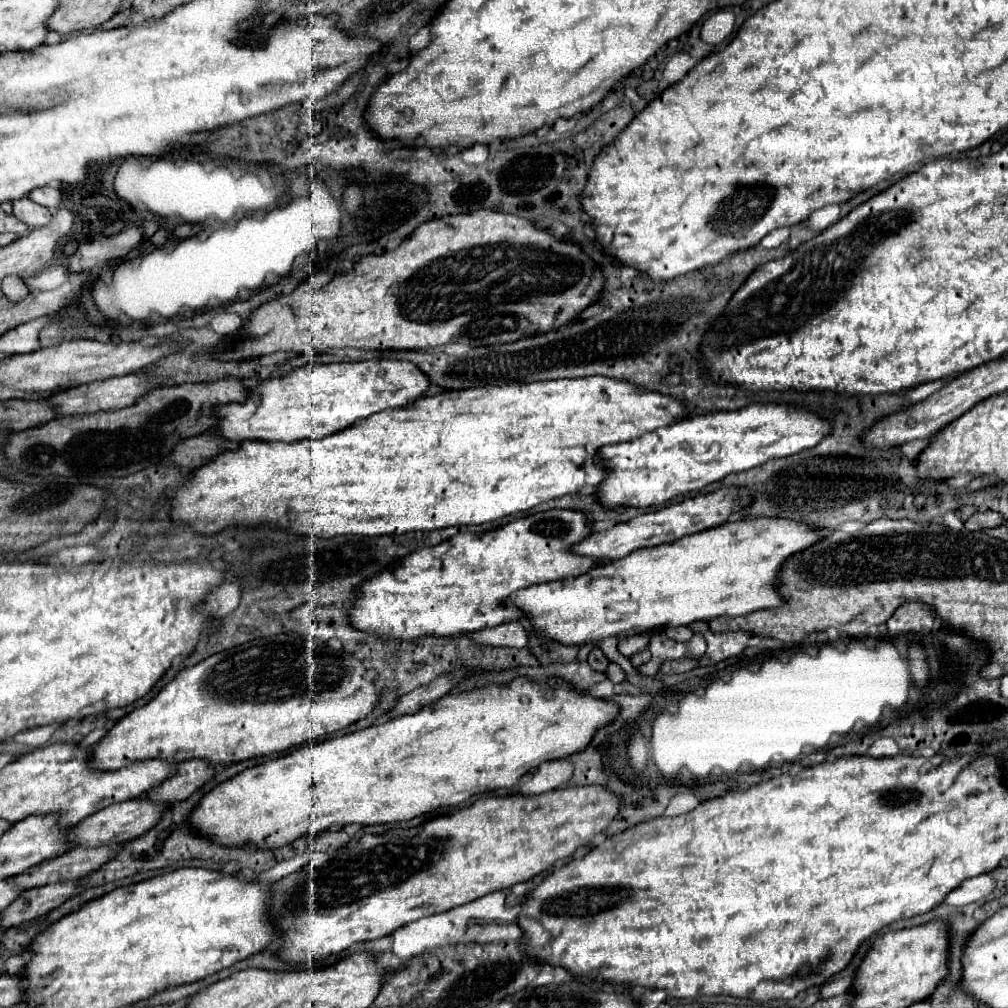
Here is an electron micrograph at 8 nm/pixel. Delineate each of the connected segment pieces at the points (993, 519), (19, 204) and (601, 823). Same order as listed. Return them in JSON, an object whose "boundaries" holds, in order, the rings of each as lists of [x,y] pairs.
{"boundaries":[[[[979,511],[968,518],[964,525],[967,531],[975,532],[1000,527],[1002,523],[1004,523],[1004,517],[1000,513],[996,513],[996,511]]],[[[28,197],[14,201],[12,207],[14,207],[14,215],[16,215],[20,221],[24,221],[28,227],[42,227],[42,225],[48,225],[50,219],[52,219],[50,209],[34,203],[34,201],[28,199]]],[[[586,785],[586,787],[564,787],[564,789],[554,789],[542,795],[504,795],[504,797],[482,797],[478,799],[472,807],[466,807],[462,811],[454,811],[450,815],[444,817],[436,817],[428,823],[422,823],[418,827],[412,829],[390,829],[386,833],[380,835],[364,835],[356,845],[350,845],[346,849],[342,849],[328,865],[324,865],[320,871],[314,867],[304,867],[298,873],[292,873],[280,881],[274,883],[274,897],[272,897],[272,919],[274,923],[282,929],[282,939],[284,939],[284,947],[278,949],[278,955],[288,961],[288,963],[304,963],[304,961],[320,961],[326,959],[332,953],[340,953],[344,949],[348,949],[354,943],[360,941],[372,941],[372,939],[380,939],[386,935],[392,935],[392,931],[396,931],[398,927],[402,927],[404,923],[412,923],[416,919],[422,917],[430,917],[442,911],[448,911],[452,907],[458,905],[466,905],[470,901],[476,901],[482,895],[494,893],[494,891],[502,891],[502,889],[510,889],[512,885],[520,883],[520,881],[528,881],[534,875],[548,871],[554,863],[570,859],[576,849],[586,847],[590,843],[590,839],[602,831],[606,831],[606,827],[616,819],[618,811],[622,805],[622,797],[610,789],[606,789],[604,785]]]]}

